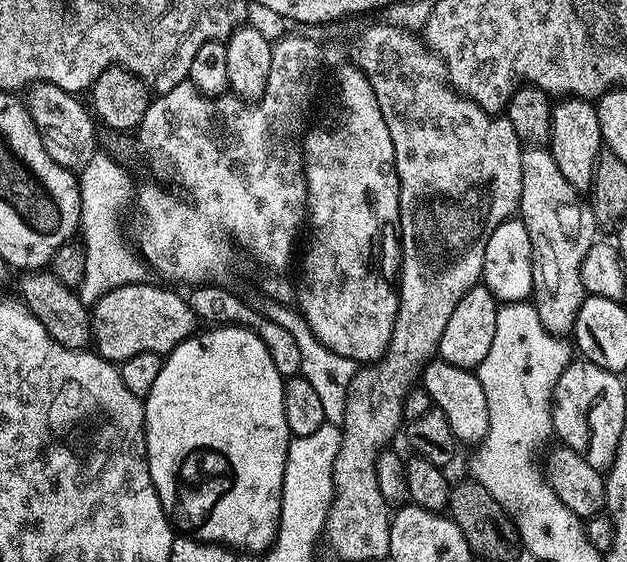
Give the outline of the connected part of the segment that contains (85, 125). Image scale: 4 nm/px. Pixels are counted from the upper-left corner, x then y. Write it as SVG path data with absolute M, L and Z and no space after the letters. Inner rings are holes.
M35 82L27 92L29 93L28 97L25 96L25 105L28 106L28 113L34 119L39 137L50 157L67 169L83 169L98 149L94 131L95 120L89 108L85 104L83 106L75 94L62 91L56 84Z

